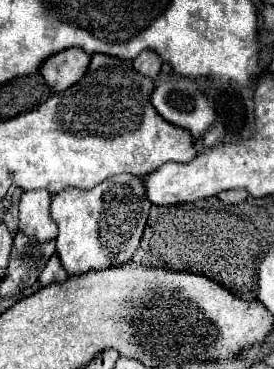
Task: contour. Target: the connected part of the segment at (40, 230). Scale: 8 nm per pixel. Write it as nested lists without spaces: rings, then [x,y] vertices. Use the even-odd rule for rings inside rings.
[[[46,189],[24,191],[20,197],[20,231],[38,241],[56,237],[56,221],[50,217],[52,195]]]

